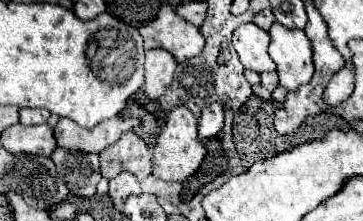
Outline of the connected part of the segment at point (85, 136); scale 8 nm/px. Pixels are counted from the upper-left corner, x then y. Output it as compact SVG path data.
M60 118L54 128L58 146L80 152L102 152L106 146L114 144L124 132L136 128L140 122L136 118L112 118L100 122L96 128L86 130L68 118Z

